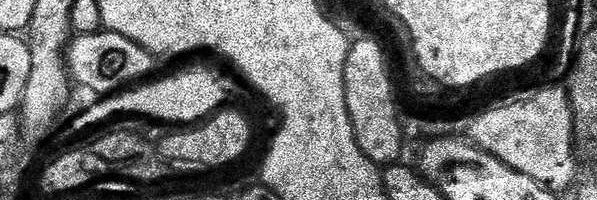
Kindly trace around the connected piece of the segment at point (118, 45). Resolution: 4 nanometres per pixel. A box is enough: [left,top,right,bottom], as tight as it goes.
[66,29,158,97]

